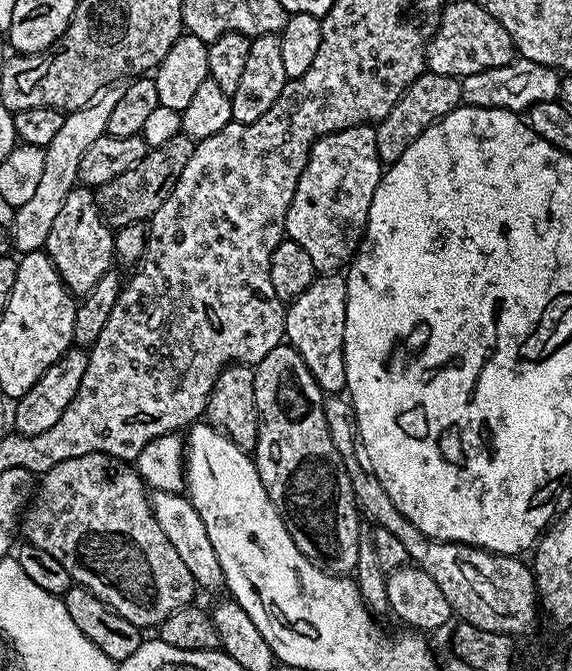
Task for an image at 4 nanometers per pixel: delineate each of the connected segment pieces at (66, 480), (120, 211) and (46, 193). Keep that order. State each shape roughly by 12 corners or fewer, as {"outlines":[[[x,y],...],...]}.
{"outlines":[[[131,463],[43,473],[27,543],[142,630],[198,593]],[[194,142],[151,149],[96,192],[109,228],[144,224],[170,198]],[[122,87],[103,88],[65,115],[44,149],[42,179],[16,208],[12,246],[50,238],[78,162],[106,135]]]}

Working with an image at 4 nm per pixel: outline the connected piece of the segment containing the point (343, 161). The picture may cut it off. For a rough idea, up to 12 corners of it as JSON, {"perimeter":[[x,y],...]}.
{"perimeter":[[373,125],[314,142],[284,226],[317,273],[364,239],[381,175]]}

